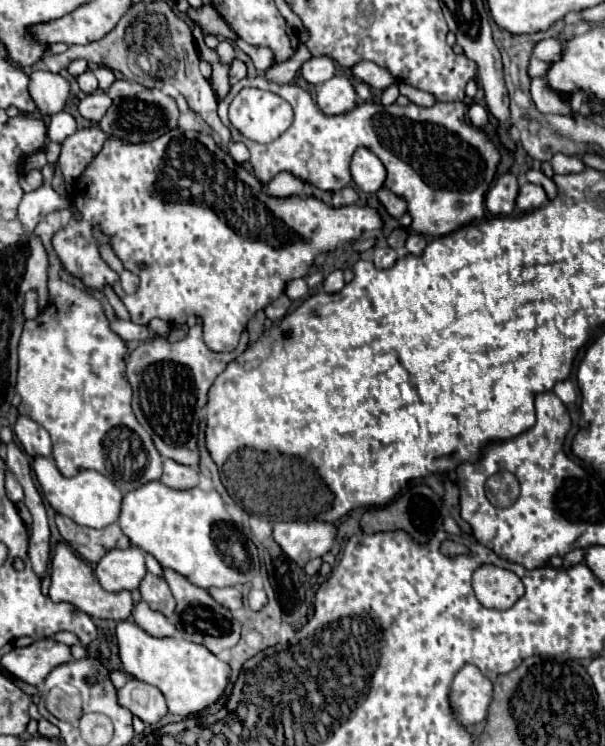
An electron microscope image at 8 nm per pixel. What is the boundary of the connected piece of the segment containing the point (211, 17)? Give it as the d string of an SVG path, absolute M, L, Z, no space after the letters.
M203 4L201 8L191 6L187 10L187 14L195 24L199 24L203 28L205 34L217 34L231 42L237 40L237 34L231 30L231 26L227 26L227 22L223 22L223 18L217 14L217 10L211 4Z

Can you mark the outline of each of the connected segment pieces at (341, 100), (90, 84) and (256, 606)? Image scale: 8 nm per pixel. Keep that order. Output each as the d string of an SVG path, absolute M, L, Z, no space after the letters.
M333 76L319 84L317 104L325 114L343 114L357 104L357 94L347 76Z
M87 70L87 72L83 72L81 76L77 76L77 84L79 84L79 88L85 92L85 94L93 94L99 86L97 86L97 78L95 78L95 74L91 72L91 70Z
M251 588L247 594L247 602L251 610L261 610L267 604L267 594L261 588Z

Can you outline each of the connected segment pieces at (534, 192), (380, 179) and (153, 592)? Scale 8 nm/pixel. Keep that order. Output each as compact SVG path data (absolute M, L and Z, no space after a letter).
M525 182L525 184L519 188L517 210L519 210L519 212L531 212L531 210L543 206L545 200L547 200L547 196L545 196L545 190L543 190L541 186L535 186L535 184Z
M357 148L351 158L351 176L363 192L375 194L385 182L385 166L371 150Z
M147 572L147 576L143 578L139 592L143 596L143 600L151 606L151 610L161 612L165 616L171 616L175 610L175 598L167 586L167 582L159 576L153 576Z

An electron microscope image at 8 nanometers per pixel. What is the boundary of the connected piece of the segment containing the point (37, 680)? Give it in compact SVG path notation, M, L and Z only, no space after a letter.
M43 638L25 648L13 648L3 656L3 668L15 678L39 686L45 676L63 662L71 662L71 648L53 638Z

